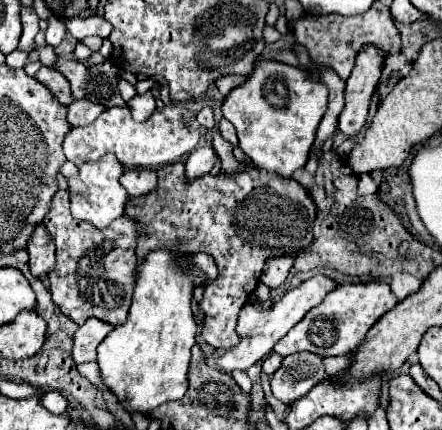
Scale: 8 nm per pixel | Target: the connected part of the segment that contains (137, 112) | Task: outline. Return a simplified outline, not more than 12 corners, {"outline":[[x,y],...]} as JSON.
{"outline":[[152,91],[136,93],[128,103],[136,121],[146,121],[156,109]]}

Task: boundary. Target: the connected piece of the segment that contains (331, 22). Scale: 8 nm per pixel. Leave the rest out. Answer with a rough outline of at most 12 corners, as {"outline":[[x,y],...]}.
{"outline":[[390,9],[306,15],[294,35],[346,79],[362,45],[400,51]]}

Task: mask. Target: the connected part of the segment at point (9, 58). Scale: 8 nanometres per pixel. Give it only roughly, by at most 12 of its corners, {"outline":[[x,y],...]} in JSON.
{"outline":[[16,50],[5,63],[14,69],[24,68],[28,53]]}

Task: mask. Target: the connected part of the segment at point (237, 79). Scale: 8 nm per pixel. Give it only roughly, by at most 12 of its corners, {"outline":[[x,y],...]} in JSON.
{"outline":[[224,75],[216,81],[222,95],[228,95],[244,81],[240,75]]}

